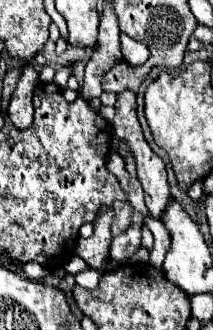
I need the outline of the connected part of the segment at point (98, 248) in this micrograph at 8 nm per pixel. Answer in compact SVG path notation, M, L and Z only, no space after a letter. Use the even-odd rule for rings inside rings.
M103 209L99 211L95 225L95 233L91 239L79 239L75 253L87 263L89 269L95 269L99 273L103 273L103 267L107 267L107 259L109 257L109 247L111 247L111 221L113 221L115 213L113 209Z

